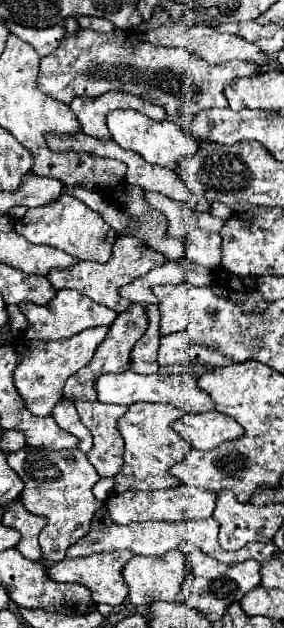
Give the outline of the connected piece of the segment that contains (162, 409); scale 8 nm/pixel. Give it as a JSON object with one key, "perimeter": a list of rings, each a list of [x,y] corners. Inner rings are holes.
{"perimeter":[[[133,403],[127,407],[127,413],[119,419],[119,431],[125,439],[125,455],[121,471],[115,479],[115,493],[125,491],[151,491],[151,489],[169,489],[179,485],[179,479],[171,477],[169,469],[173,463],[181,461],[185,453],[191,449],[191,441],[183,439],[177,431],[173,431],[171,423],[179,419],[183,411],[179,407],[171,407],[169,403]]]}

